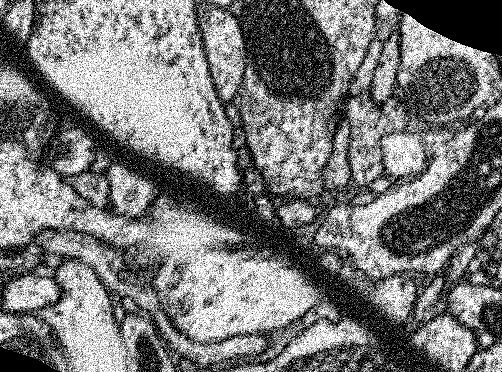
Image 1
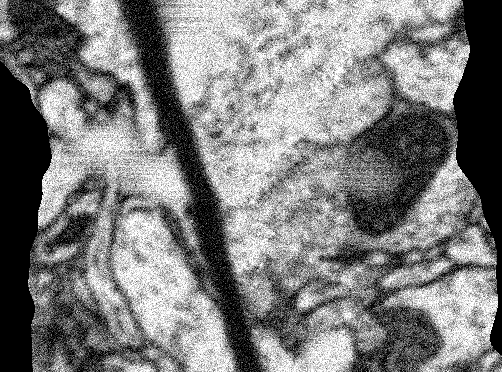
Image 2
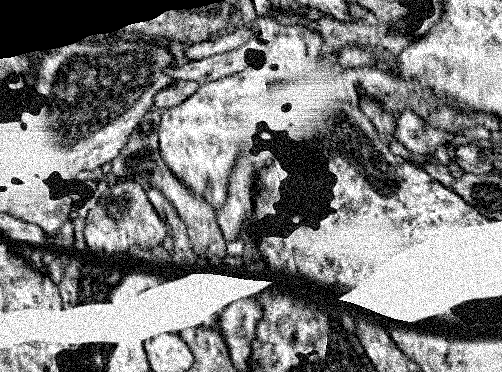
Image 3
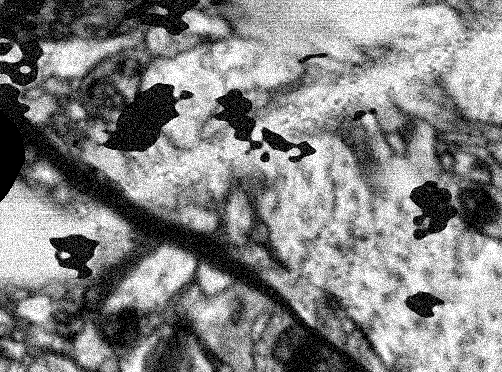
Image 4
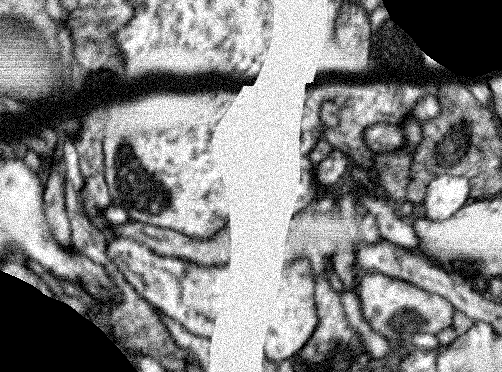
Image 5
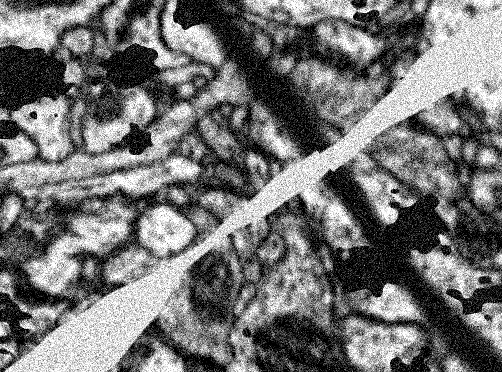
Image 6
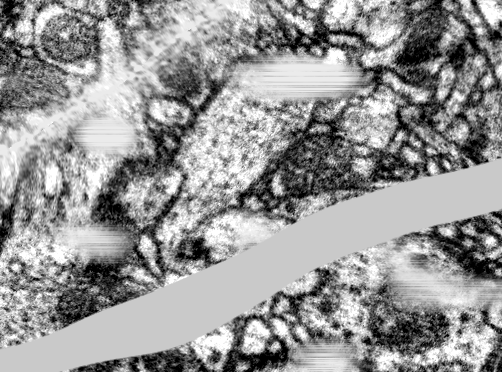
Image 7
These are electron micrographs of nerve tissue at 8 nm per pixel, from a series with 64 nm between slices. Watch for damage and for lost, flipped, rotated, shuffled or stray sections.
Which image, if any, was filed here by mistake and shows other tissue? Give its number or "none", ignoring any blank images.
7

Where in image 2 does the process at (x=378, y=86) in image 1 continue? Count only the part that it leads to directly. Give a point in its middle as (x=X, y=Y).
(x=427, y=270)

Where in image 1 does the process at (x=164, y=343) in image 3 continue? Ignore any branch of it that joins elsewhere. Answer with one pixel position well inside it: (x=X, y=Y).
(x=402, y=155)

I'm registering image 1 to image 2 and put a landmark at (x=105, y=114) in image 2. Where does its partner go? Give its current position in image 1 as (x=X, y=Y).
(x=65, y=262)

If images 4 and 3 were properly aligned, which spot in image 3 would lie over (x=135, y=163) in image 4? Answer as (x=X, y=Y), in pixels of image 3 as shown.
(x=169, y=229)

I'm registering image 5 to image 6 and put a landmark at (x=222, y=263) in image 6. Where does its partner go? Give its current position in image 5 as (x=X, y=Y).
(x=436, y=154)

